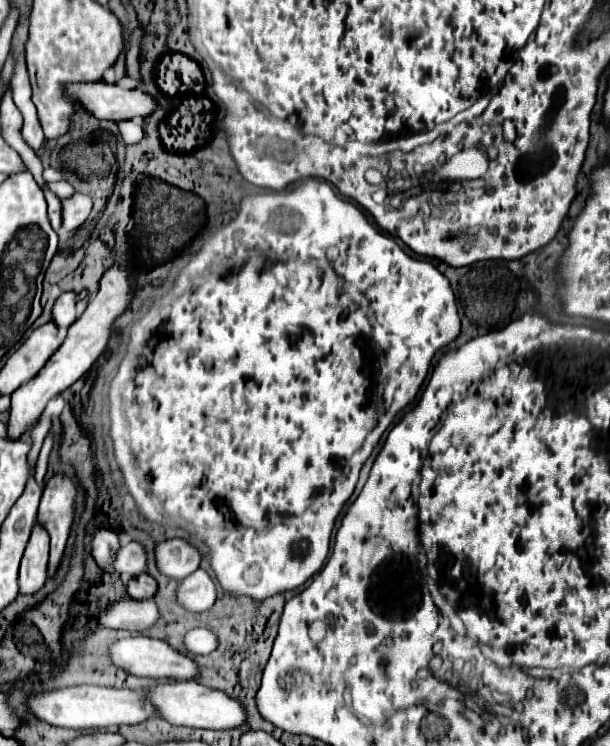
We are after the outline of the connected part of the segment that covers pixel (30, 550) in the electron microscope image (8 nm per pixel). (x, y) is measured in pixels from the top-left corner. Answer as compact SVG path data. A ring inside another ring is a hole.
M35 524L35 530L31 532L31 540L25 548L25 554L21 560L21 572L19 572L19 592L23 596L33 596L45 586L45 582L47 582L47 560L49 560L49 536L41 528L37 528L37 524Z

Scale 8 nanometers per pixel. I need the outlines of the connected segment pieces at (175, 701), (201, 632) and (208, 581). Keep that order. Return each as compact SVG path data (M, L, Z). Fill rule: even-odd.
M197 682L159 684L157 688L147 690L147 696L159 708L161 718L167 718L173 726L205 728L205 730L233 730L233 728L241 728L247 724L247 710L237 698L221 690L207 688Z
M195 628L195 630L187 632L185 646L193 654L209 654L219 646L219 638L207 628Z
M199 568L191 576L187 576L177 590L177 600L191 612L205 612L207 608L211 608L217 600L217 586L207 570Z

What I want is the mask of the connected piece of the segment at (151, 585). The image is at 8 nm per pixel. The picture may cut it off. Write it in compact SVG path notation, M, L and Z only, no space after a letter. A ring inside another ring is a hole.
M145 574L145 576L139 576L135 580L131 580L127 584L127 592L131 598L139 598L139 600L149 600L157 594L157 582L151 574Z

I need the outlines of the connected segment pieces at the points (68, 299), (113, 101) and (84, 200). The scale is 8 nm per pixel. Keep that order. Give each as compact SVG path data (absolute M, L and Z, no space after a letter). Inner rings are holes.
M65 292L57 298L55 306L53 306L53 318L55 324L59 324L61 328L69 328L77 318L77 294L75 292Z
M107 82L75 84L71 92L75 92L75 96L83 100L83 108L87 108L99 120L123 122L133 118L147 118L159 108L159 102L151 94L139 88L125 90Z
M75 192L73 198L61 200L61 202L63 202L63 228L75 232L89 218L89 214L93 210L93 200L85 194Z

